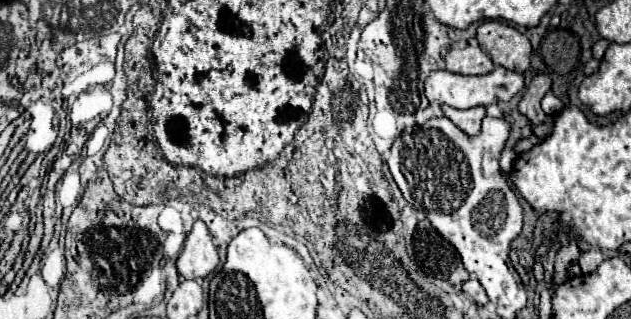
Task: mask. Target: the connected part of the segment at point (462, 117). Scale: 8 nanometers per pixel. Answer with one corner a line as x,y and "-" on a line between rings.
441,105
443,115
449,117
461,131
465,131
467,135
477,135
481,129
481,121
485,117
485,107
473,107
473,109
455,109
455,107
447,107

